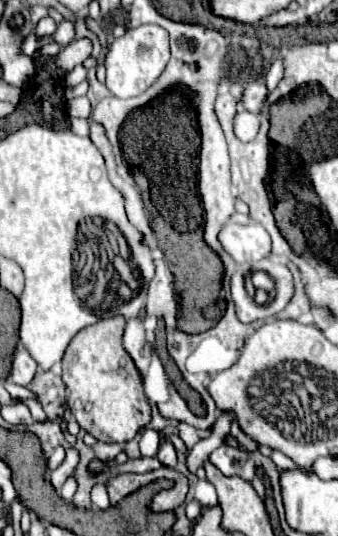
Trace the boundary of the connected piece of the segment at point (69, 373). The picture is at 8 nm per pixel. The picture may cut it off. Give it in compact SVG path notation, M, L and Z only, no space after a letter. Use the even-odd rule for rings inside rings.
M125 317L101 319L95 325L81 329L63 357L63 381L69 389L67 409L75 413L81 429L95 435L99 441L131 439L133 433L139 433L139 429L145 429L151 421L151 405L143 389L143 377L137 373L133 359L121 345L123 331Z

